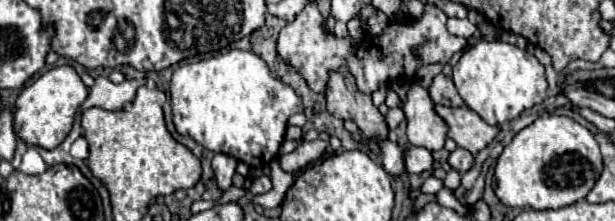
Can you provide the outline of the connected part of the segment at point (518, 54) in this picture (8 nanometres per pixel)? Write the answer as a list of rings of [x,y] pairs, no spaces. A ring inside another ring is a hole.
[[[502,41],[476,43],[460,57],[452,71],[454,85],[464,103],[490,125],[506,125],[522,111],[542,103],[548,89],[542,63],[532,53]]]

